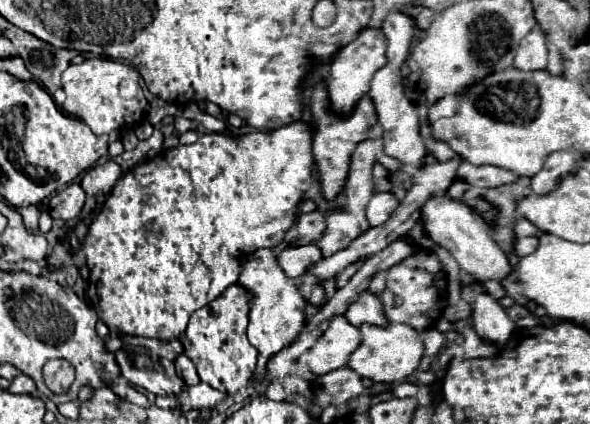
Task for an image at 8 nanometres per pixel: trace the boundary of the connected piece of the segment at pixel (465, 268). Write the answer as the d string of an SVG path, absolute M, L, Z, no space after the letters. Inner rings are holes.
M431 197L421 207L421 229L427 239L431 239L433 245L441 247L443 251L451 253L463 275L475 275L475 279L497 279L501 281L511 273L511 265L507 261L507 255L501 251L501 247L491 239L485 225L475 219L471 209L465 203L459 201L443 201L441 197Z

